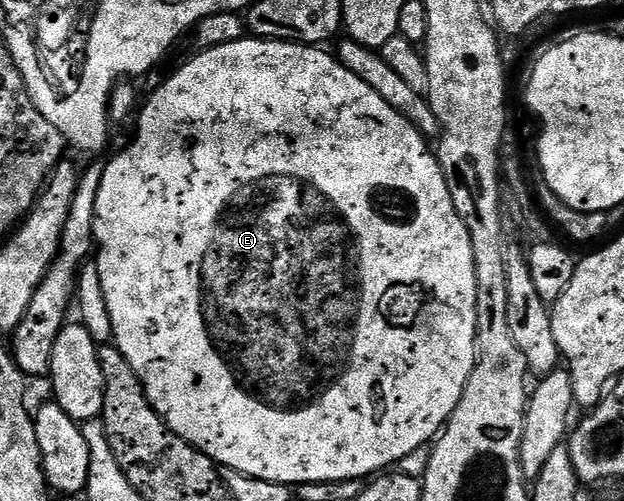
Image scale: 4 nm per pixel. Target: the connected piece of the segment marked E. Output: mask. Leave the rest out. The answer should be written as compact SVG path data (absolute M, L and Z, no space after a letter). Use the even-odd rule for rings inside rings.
M247 37L240 41L232 41L232 45L220 45L210 47L207 51L197 52L163 87L154 91L154 96L141 108L138 119L138 132L134 140L115 157L106 163L106 172L100 181L100 193L96 197L96 217L94 218L94 241L96 244L96 262L100 273L100 285L104 285L104 301L108 301L108 317L112 317L112 340L113 346L124 353L128 365L136 373L146 389L148 401L157 409L166 426L174 434L188 441L198 451L202 451L209 459L214 460L219 468L231 467L248 477L260 477L264 481L276 481L301 485L304 483L327 483L328 481L348 481L349 479L365 480L375 473L385 472L393 468L412 449L420 449L427 446L446 426L452 417L456 405L460 405L460 397L468 385L468 377L472 373L474 363L478 359L478 326L476 325L476 261L472 249L472 237L466 220L460 217L456 205L450 196L450 190L446 184L446 175L438 164L438 156L428 144L427 136L421 135L408 120L372 85L364 85L356 73L352 73L333 54L330 55L318 45L305 43L284 43L280 39L259 39ZM378 183L390 187L406 187L410 195L418 199L418 219L414 227L390 227L390 223L382 223L370 211L368 197L373 187Z

